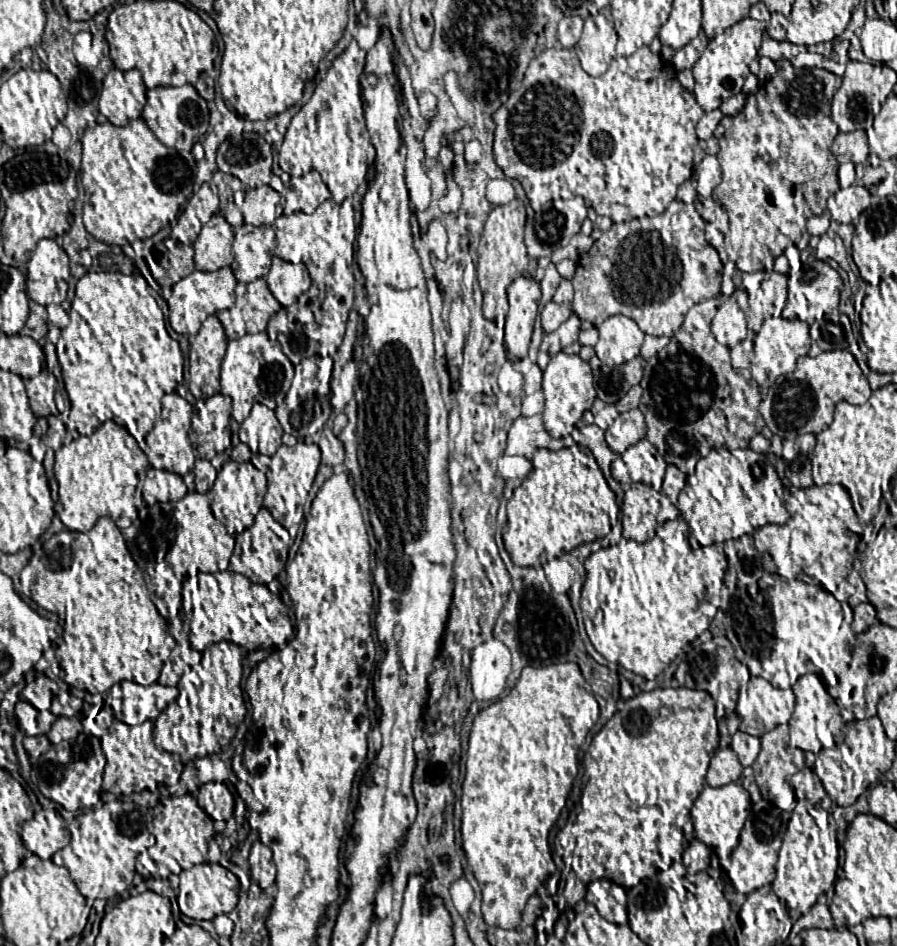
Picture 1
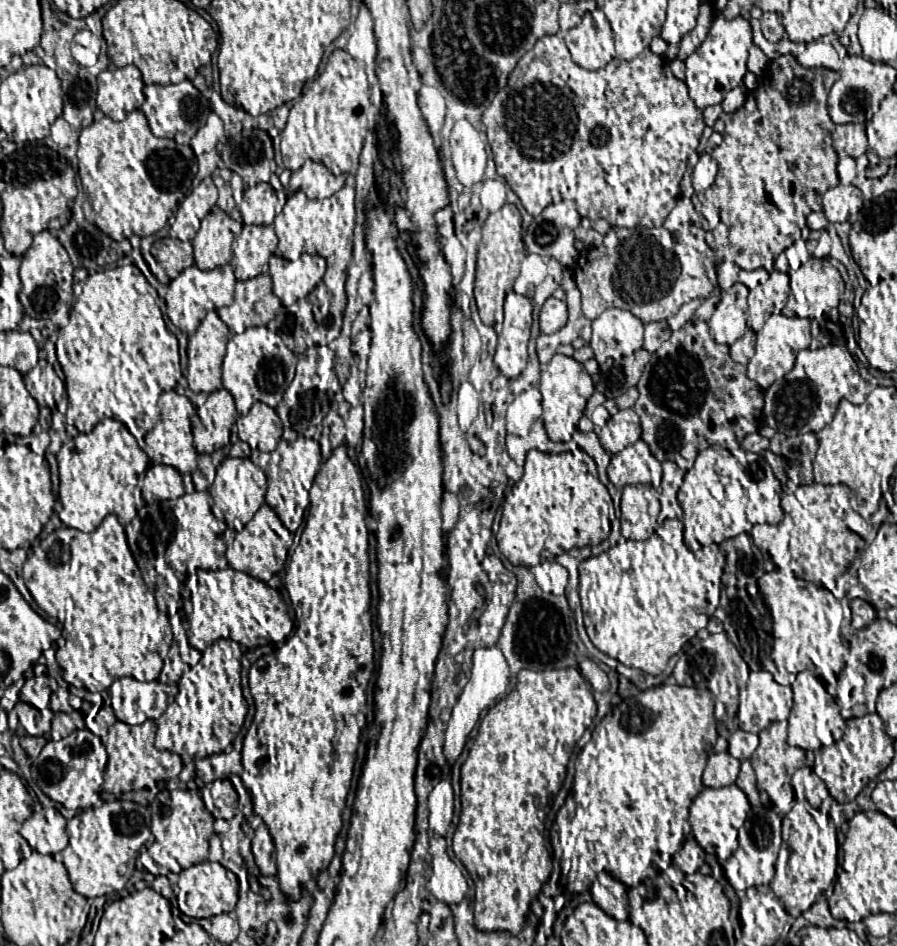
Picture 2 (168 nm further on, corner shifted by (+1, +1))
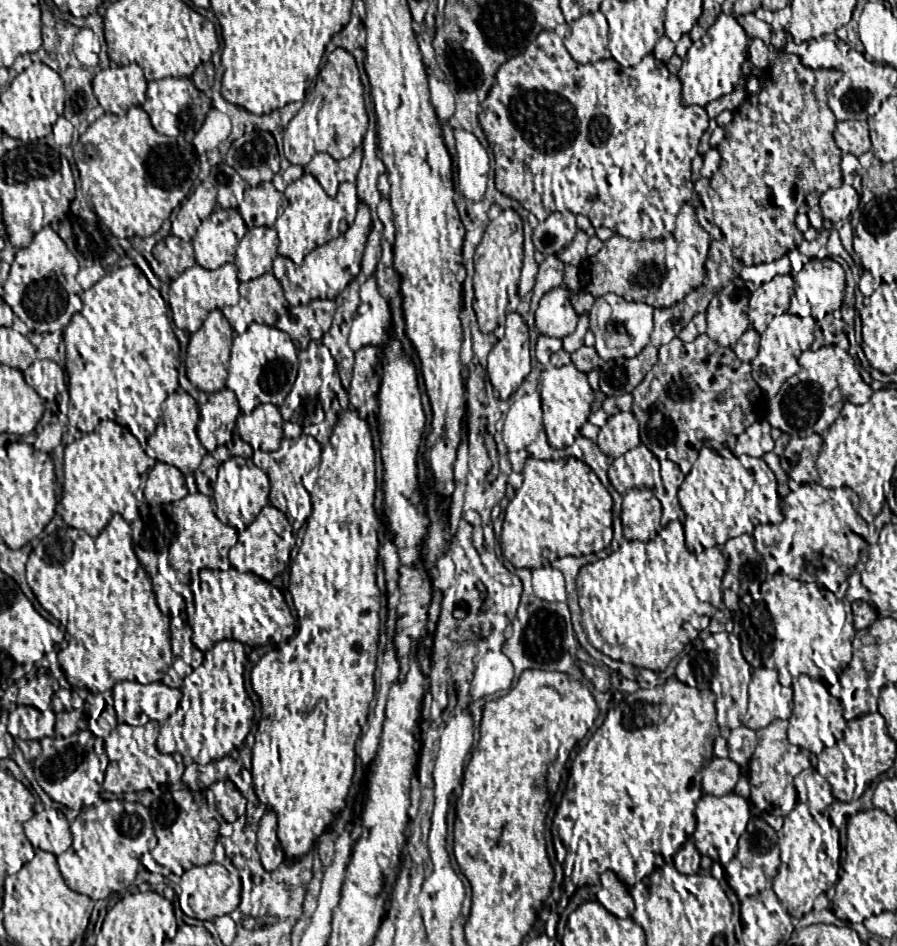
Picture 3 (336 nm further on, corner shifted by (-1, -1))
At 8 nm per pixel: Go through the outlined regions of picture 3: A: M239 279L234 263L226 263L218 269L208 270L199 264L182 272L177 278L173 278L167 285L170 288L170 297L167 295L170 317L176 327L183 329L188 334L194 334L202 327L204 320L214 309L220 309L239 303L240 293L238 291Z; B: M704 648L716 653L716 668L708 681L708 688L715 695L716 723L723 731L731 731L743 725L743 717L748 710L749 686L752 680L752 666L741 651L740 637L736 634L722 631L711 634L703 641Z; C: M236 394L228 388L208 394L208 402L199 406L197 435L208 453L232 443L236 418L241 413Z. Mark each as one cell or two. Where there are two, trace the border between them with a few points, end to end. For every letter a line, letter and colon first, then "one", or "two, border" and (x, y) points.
A: one
B: one
C: one

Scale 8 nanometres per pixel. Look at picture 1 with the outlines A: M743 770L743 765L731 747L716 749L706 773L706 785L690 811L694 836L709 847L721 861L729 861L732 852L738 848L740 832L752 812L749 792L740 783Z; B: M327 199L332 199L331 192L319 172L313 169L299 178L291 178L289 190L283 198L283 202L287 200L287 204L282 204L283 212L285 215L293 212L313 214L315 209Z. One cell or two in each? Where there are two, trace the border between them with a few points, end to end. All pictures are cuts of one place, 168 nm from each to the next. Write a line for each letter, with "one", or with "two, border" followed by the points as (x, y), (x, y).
A: two, border (739, 781), (731, 781), (719, 786), (706, 785)
B: one

